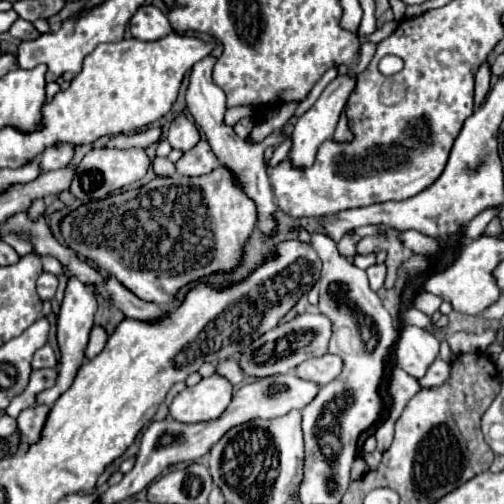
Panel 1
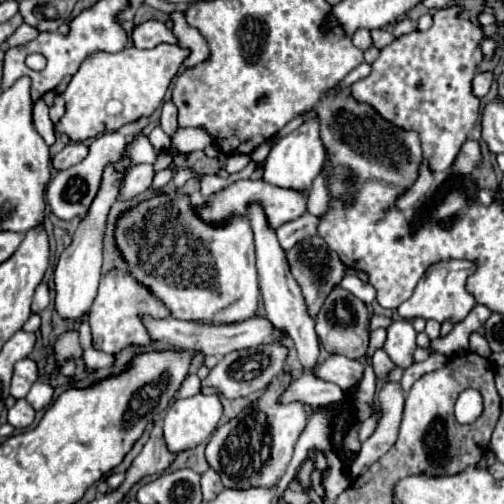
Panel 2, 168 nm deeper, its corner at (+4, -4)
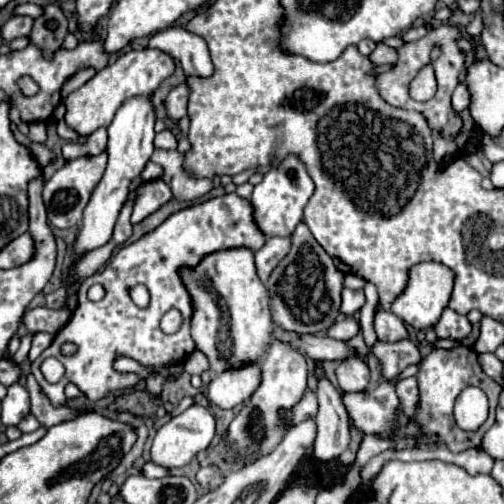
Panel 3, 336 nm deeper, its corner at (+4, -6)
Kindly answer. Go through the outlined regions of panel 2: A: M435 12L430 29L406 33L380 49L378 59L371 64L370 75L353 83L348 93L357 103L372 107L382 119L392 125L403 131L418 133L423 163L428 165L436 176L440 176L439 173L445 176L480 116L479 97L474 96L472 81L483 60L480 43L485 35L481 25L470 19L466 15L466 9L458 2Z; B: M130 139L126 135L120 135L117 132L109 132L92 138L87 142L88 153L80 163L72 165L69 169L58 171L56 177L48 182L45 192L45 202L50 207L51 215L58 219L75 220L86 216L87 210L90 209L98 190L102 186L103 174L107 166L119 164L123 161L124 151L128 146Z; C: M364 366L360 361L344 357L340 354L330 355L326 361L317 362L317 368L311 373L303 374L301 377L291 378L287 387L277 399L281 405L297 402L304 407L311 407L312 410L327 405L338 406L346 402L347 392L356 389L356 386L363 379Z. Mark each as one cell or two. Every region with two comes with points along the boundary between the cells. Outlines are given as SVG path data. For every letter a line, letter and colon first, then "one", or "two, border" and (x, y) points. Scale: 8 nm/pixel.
A: one
B: one
C: two, border (311, 373), (317, 378), (334, 382), (347, 391)

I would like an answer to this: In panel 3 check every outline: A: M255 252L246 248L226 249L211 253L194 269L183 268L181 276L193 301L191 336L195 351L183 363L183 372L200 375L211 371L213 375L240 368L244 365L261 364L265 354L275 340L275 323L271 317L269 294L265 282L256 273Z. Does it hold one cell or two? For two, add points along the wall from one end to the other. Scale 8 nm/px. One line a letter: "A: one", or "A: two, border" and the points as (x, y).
A: two, border (195, 349), (197, 348), (205, 356), (210, 370)

